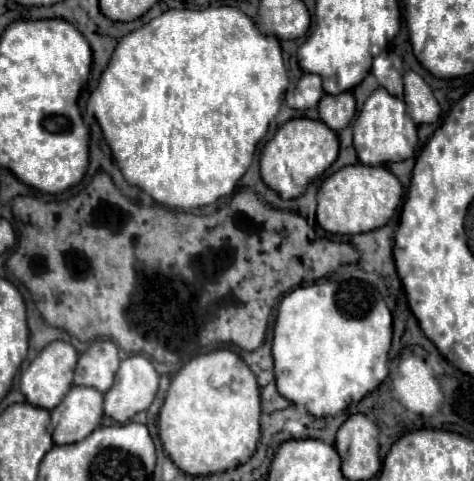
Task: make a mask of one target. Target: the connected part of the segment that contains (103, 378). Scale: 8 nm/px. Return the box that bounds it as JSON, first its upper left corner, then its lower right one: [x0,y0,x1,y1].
[74,340,120,392]

